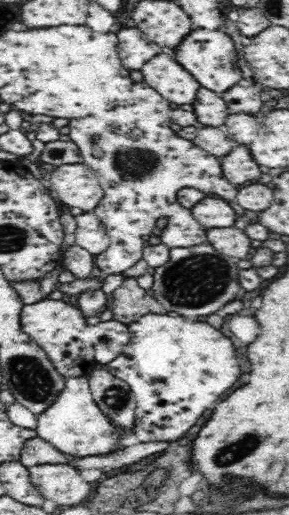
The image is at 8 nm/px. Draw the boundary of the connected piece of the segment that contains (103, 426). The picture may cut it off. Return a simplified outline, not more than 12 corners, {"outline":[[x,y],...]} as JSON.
{"outline":[[87,376],[68,378],[36,434],[59,452],[122,449],[122,430],[99,408]]}

